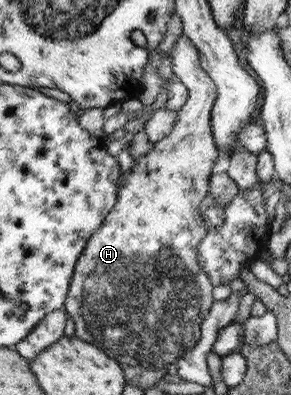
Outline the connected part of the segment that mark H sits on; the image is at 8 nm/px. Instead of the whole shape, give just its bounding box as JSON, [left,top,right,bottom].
[64,33,219,374]

